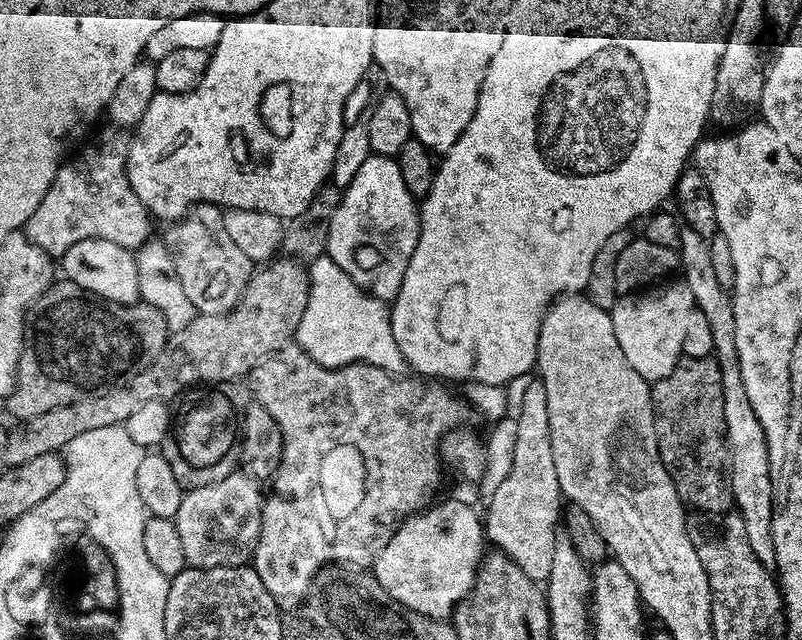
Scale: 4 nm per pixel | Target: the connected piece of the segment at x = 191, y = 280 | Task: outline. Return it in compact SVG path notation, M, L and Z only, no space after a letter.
M215 203L197 204L188 209L183 220L175 221L169 228L172 229L166 234L163 233L162 239L174 258L178 279L182 282L182 287L186 289L190 302L194 302L197 313L201 316L226 314L235 308L237 302L242 298L246 286L253 278L254 265L250 258L246 258L246 254L242 254L242 249L232 241L229 232L226 231L224 212Z

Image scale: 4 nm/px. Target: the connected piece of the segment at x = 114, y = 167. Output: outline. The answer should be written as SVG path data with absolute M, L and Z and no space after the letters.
M124 130L111 131L102 133L93 144L85 143L85 148L76 157L73 155L61 164L58 174L54 174L50 190L46 190L46 198L42 198L42 202L38 202L38 210L30 214L26 225L30 242L53 258L63 257L64 252L74 246L74 242L90 238L114 242L129 250L139 250L153 235L153 217L130 186L129 133Z

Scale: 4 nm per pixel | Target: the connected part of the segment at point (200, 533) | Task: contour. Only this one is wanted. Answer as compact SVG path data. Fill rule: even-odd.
M237 470L222 478L222 482L185 491L182 502L176 505L174 519L182 551L186 553L186 565L194 568L238 568L251 561L256 543L260 541L260 488L261 485L254 477L246 475L243 470Z

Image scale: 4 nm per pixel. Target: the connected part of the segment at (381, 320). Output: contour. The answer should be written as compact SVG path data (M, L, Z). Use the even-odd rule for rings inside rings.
M326 254L311 261L307 269L310 294L294 337L301 350L327 368L369 364L393 374L403 373L406 368L404 355L398 350L398 342L394 342L389 305L362 291L350 274Z

